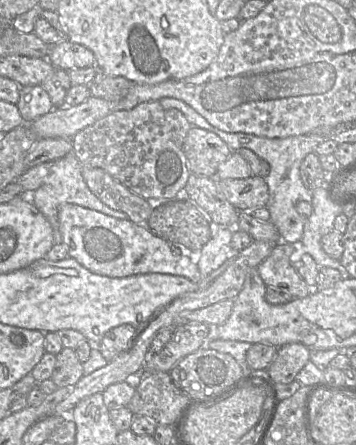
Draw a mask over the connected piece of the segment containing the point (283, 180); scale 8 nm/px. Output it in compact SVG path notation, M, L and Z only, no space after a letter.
M164 97L160 99L164 110L176 108L181 111L192 126L200 127L218 135L232 151L241 148L252 150L261 160L266 160L270 165L270 173L264 178L269 188L269 199L266 208L270 212L270 221L280 234L281 241L287 243L299 242L303 236L305 219L296 210L299 201L312 201L313 191L307 188L300 176L300 165L305 156L314 152L316 147L326 139L332 139L333 131L316 131L307 135L289 136L285 138L259 137L247 133L230 133L222 131L211 125L202 115L182 100Z

